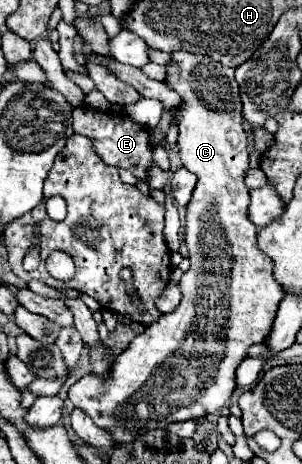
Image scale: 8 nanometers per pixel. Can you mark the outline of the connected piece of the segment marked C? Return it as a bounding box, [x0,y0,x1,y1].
[69,50,285,444]

